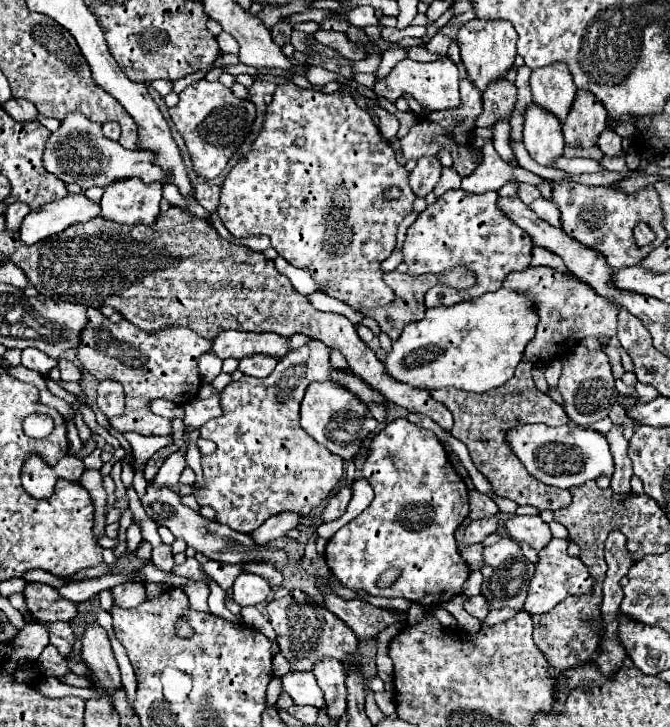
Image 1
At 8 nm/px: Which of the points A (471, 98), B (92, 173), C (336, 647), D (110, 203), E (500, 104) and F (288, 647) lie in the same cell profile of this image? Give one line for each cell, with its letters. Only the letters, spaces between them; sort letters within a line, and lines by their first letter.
A
B
C F
D
E

